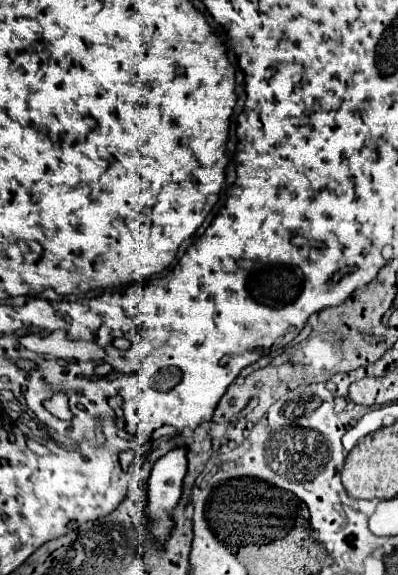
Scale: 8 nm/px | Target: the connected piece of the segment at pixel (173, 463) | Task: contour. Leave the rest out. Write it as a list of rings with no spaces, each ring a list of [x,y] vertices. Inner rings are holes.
[[[174,449],[152,467],[148,481],[148,515],[152,519],[152,533],[158,541],[164,541],[172,531],[174,523],[170,511],[180,499],[186,463],[186,449]]]

